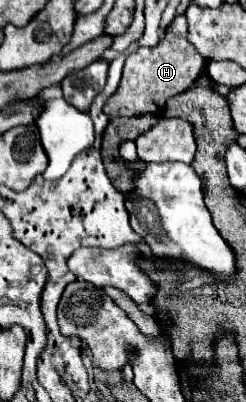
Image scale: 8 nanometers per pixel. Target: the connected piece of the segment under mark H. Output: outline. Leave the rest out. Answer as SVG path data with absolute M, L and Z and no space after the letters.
M176 16L158 46L138 48L136 52L128 54L120 80L122 92L114 92L112 98L108 98L108 102L104 104L104 112L110 114L110 118L136 116L148 112L160 116L166 100L184 92L200 76L204 68L206 68L206 58L202 58L198 50L186 40L186 16Z

